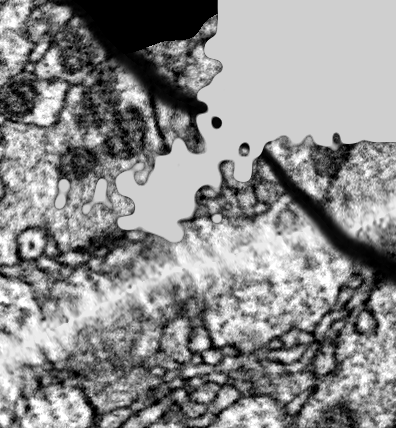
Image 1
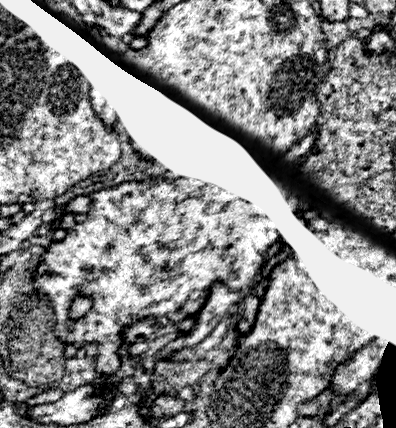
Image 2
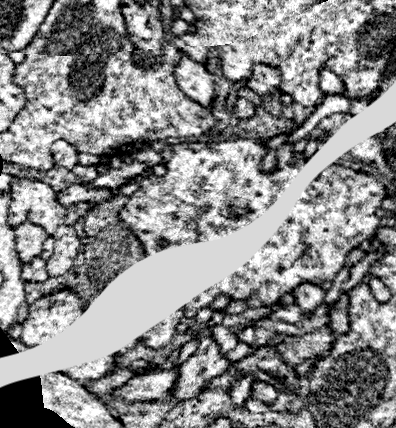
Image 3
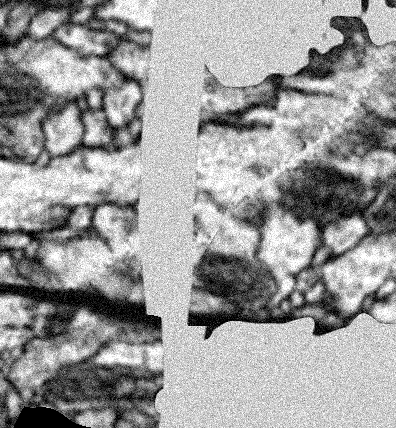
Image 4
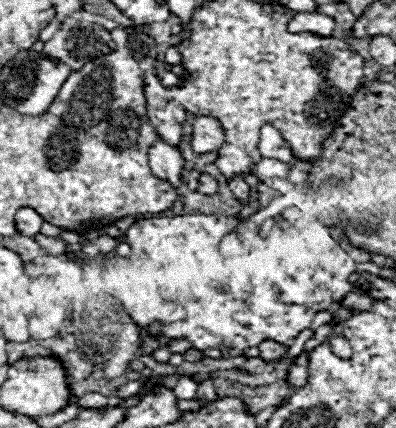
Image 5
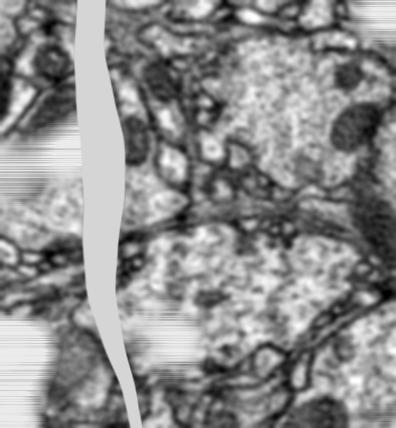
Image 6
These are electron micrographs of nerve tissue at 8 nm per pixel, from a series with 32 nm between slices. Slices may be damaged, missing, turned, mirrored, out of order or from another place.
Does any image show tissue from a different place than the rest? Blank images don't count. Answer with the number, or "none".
4

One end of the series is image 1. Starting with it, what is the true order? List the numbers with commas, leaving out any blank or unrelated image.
1, 5, 3, 6, 2

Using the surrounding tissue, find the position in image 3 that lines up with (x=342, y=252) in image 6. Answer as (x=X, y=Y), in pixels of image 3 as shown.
(x=370, y=186)

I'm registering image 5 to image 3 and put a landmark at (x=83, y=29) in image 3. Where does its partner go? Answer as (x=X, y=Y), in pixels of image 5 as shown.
(x=101, y=103)

